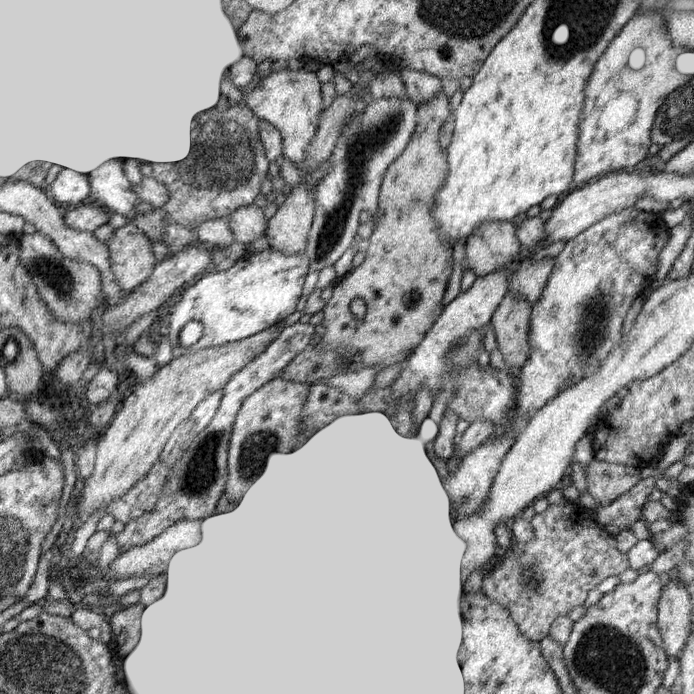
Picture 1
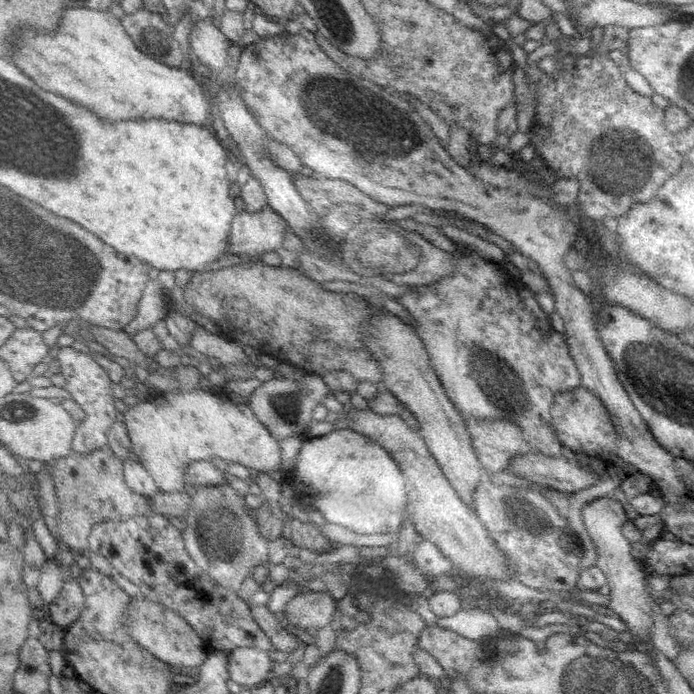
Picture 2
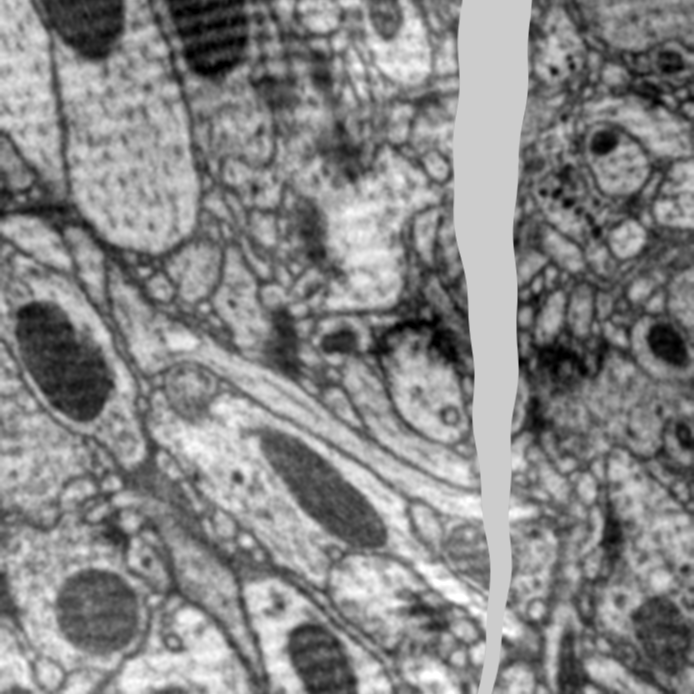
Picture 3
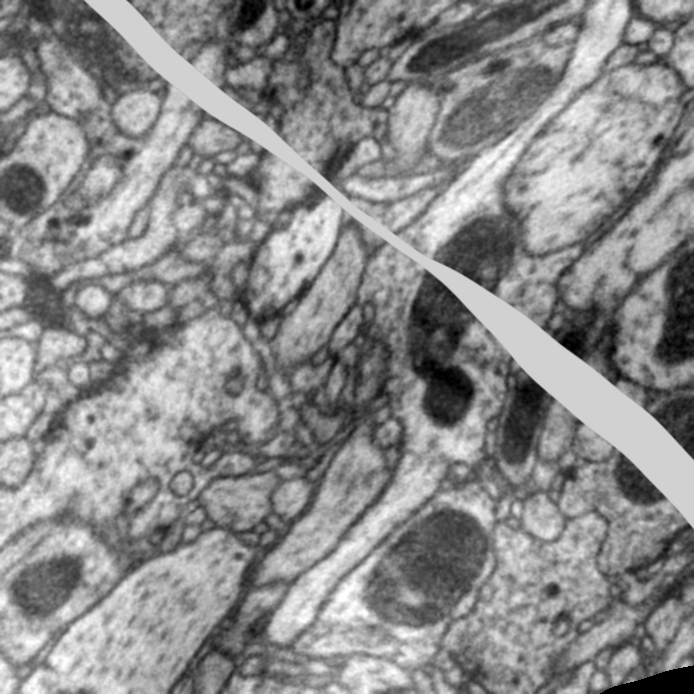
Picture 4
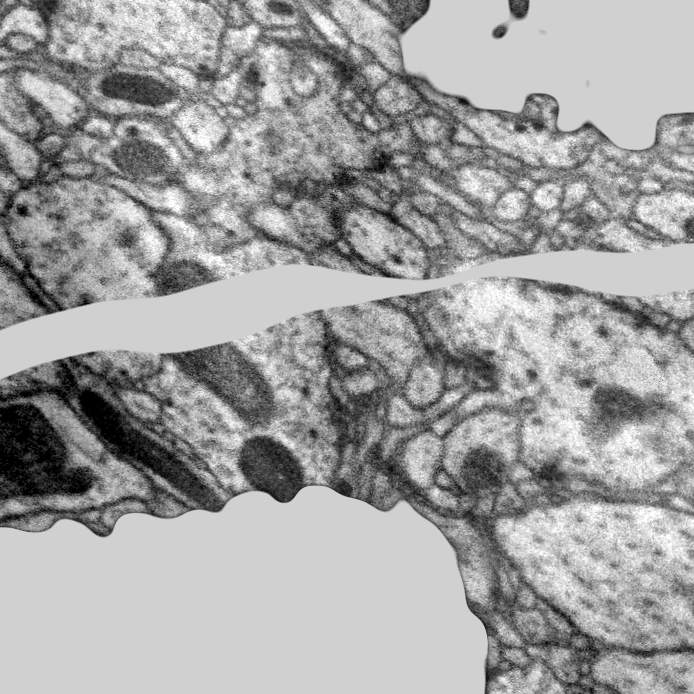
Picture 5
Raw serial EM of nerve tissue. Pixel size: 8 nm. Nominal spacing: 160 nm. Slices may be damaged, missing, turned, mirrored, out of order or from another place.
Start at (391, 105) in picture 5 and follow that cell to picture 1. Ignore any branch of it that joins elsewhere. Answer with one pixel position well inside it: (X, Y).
(130, 252)

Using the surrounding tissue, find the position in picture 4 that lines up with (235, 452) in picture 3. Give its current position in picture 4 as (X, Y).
(459, 368)

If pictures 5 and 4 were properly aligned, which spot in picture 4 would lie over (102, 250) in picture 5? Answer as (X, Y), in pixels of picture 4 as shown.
(583, 164)

